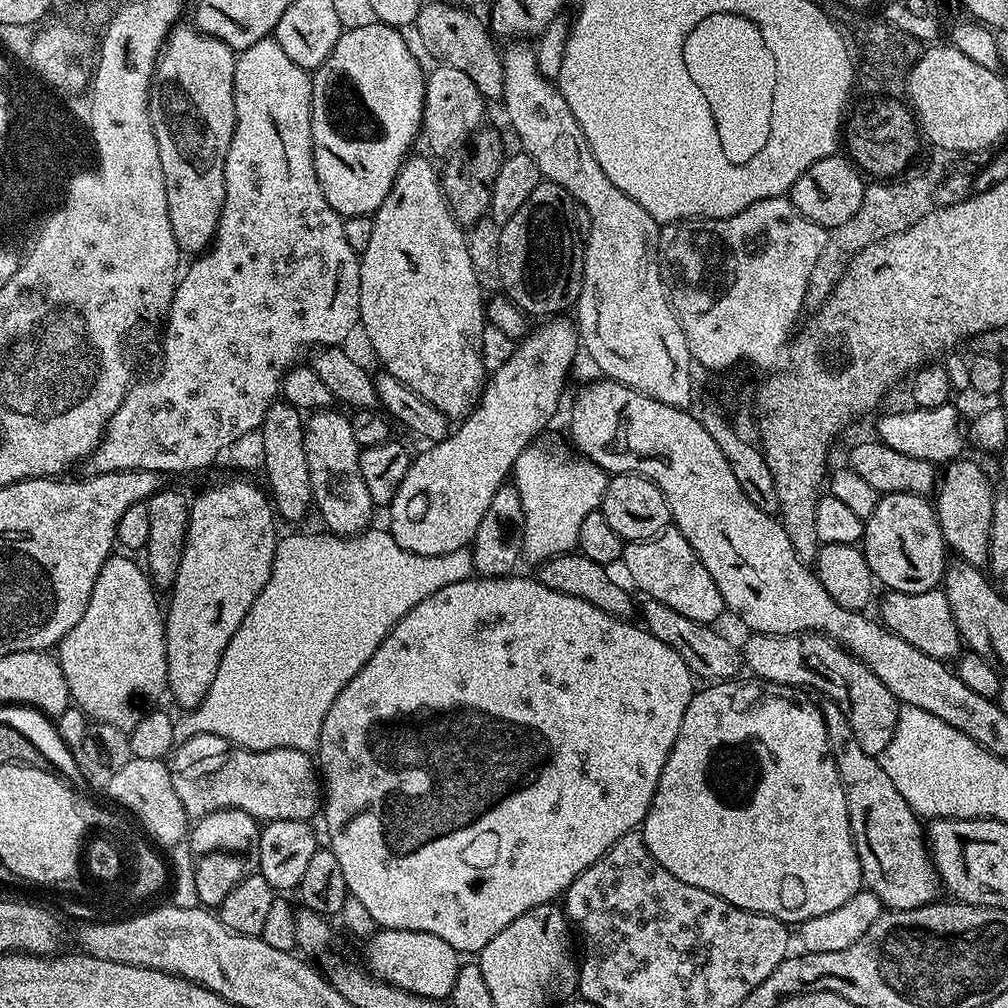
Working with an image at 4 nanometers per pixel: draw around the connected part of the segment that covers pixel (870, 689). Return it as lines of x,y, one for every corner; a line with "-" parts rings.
752,634
743,645
742,660
746,668
756,675
753,677
761,681
791,686
793,689
813,688
821,692
821,697
839,704
850,722
850,730
854,730
854,738
858,738
858,746
862,746
868,756
879,758
886,746
890,746
900,713
896,696
886,690
884,683
865,664
841,648
836,641
823,634

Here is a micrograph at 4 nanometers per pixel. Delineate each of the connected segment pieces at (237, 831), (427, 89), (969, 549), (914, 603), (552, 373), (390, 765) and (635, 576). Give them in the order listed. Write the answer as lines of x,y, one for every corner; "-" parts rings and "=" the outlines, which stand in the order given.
223,808
214,814
199,817
191,825
190,843
195,856
199,903
204,906
218,906
246,877
253,875
260,867
261,825
250,814
233,808
=
445,64
433,69
433,72
427,73
424,82
422,136
423,139
428,139
429,153
437,152
438,155
447,157
455,153
481,127
480,119
484,116
486,101
478,86
474,86
474,82
470,82
462,70
454,70
454,66
=
957,458
943,469
938,491
934,496
936,522
944,535
945,545
957,552
965,564
983,569
990,554
991,516
994,514
994,485
972,460
=
939,587
926,590
922,594
906,594
891,590
885,591
883,594
885,596
880,600
878,620
889,632
910,642
910,646
914,646
914,650
922,650
922,654
935,660
948,662
951,661
951,656
956,658
961,655
960,631
954,622
950,602
=
548,318
540,324
536,329
528,335
525,335
523,339
519,341
520,344
500,365
496,368
496,373
491,373
490,379
485,383
480,398
476,402
475,408
468,413
467,416
463,417
459,421
458,427
460,429
453,431
448,435
445,440
437,440
429,443
428,448
420,457
413,459
408,465
406,474
402,478
402,486
398,486
396,491
396,497
392,499
392,503
387,505
386,512
388,512
388,524
387,527
390,529
394,542
398,542
398,546
402,546
402,550
407,552
413,552
414,554
422,554
423,556
437,556
438,554
450,554
454,550
459,548
468,548
471,545
474,534
478,530
478,522
482,522
482,518
486,514
487,508
490,506
490,498
494,498
494,494
498,494
498,490
503,484
511,477
512,467
516,465
516,459
518,454
522,454
522,450
526,450
528,445
533,443
537,439
536,436
552,419
556,416
556,411
560,408
560,399
564,396
564,383
568,380
568,371
572,368
572,363
576,360
576,351
581,351
582,345
580,342
579,331
571,319
568,318
=
520,575
469,578
462,582
454,582
450,586
442,586
442,590
430,594
430,598
422,598
422,602
418,602
418,606
410,609
388,631
388,637
380,643
378,650
374,650
374,654
368,659
366,666
362,666
362,670
358,670
358,674
354,674
354,678
350,678
350,682
346,682
344,689
336,695
326,718
322,722
322,730
320,731
318,772
322,777
322,817
324,816
325,822
328,823
329,841
327,840
327,843
332,849
334,858
338,858
338,862
342,866
342,875
346,878
349,896
358,898
358,902
362,902
362,906
366,906
373,925
379,926
381,929
424,931
426,934
437,935
438,938
449,943
459,954
482,951
487,944
491,945
495,941
498,934
502,934
502,930
506,930
506,926
510,926
510,922
514,922
514,918
526,914
534,906
550,904
557,898
563,897
574,882
574,878
578,878
578,874
582,874
582,870
594,866
594,862
598,862
598,858
605,856
614,846
614,842
618,842
618,838
622,838
627,832
639,829
643,825
646,814
652,805
652,799
658,786
658,778
662,774
666,758
678,738
678,730
682,726
686,706
692,701
694,695
694,687
692,688
694,677
684,659
673,648
666,646
666,642
658,642
658,638
651,636
647,628
643,626
635,628
634,625
628,624
632,622
627,619
614,616
610,612
604,612
598,606
594,606
582,598
574,598
565,592
556,592
540,583
539,579
527,580
526,577
=
669,526
653,540
633,540
625,543
622,565
628,576
641,588
645,597
662,602
678,614
699,624
711,625
725,610
724,599
714,586
714,578
702,566
698,554
686,542
686,538
676,527

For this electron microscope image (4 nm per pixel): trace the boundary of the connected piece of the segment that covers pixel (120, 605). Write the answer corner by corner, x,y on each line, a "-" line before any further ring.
113,554
102,566
90,594
90,602
78,618
78,622
60,640
58,659
60,669
66,678
71,703
84,713
85,717
115,728
131,730
140,721
142,713
166,688
166,642
164,641
165,613
162,604
156,601
158,595
147,571
131,560
131,555

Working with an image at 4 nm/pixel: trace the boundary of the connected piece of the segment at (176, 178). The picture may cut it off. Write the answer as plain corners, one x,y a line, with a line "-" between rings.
177,23
160,49
160,57
156,59
156,69
152,75
152,89
148,92
148,113
154,138
158,142
158,158
162,162
166,202
174,238
181,253
200,254
213,243
224,205
226,154
230,150
236,125
234,70
237,53
226,46
224,40
206,35
191,23
184,23

